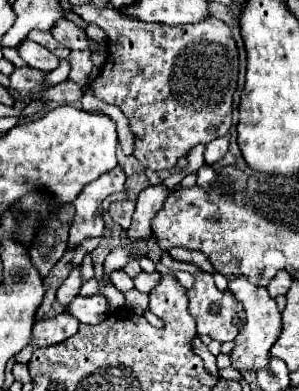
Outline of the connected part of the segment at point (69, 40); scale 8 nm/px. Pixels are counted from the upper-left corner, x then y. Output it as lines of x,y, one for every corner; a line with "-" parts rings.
59,20
55,22
55,28
51,28
51,34
57,42
61,42
63,46
71,48
71,50
83,50
87,48
87,36
85,30
81,30
79,26
75,26
69,20

